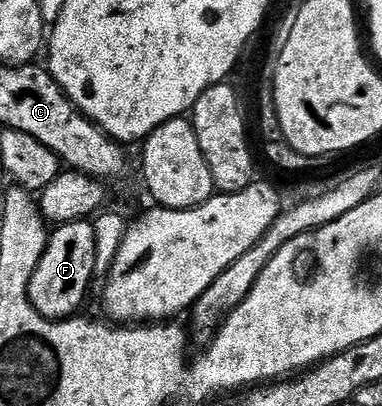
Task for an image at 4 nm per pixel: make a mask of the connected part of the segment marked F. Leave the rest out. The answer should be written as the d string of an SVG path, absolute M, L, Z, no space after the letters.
M90 220L70 221L68 225L60 225L48 236L45 255L41 255L41 263L33 271L33 279L29 283L27 298L37 307L41 315L50 321L70 319L80 312L83 300L91 289L91 280L97 274L97 243L95 242L95 226Z

